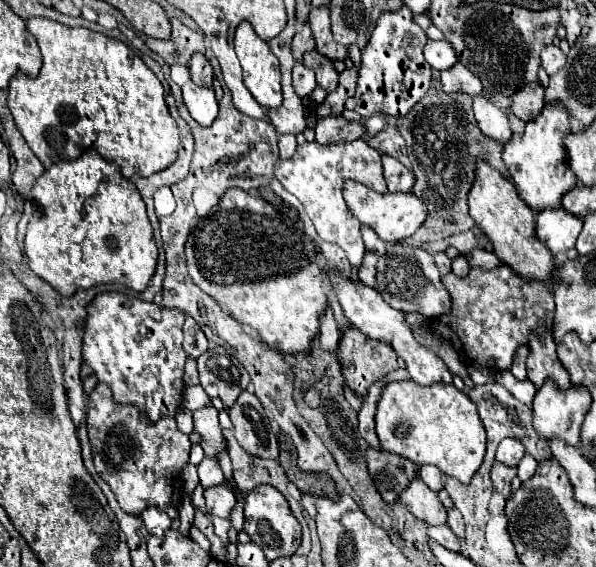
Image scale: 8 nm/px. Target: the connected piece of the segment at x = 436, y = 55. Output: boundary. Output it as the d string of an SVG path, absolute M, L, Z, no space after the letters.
M427 41L423 53L427 63L439 71L453 67L457 61L457 55L453 53L453 47L447 41Z

